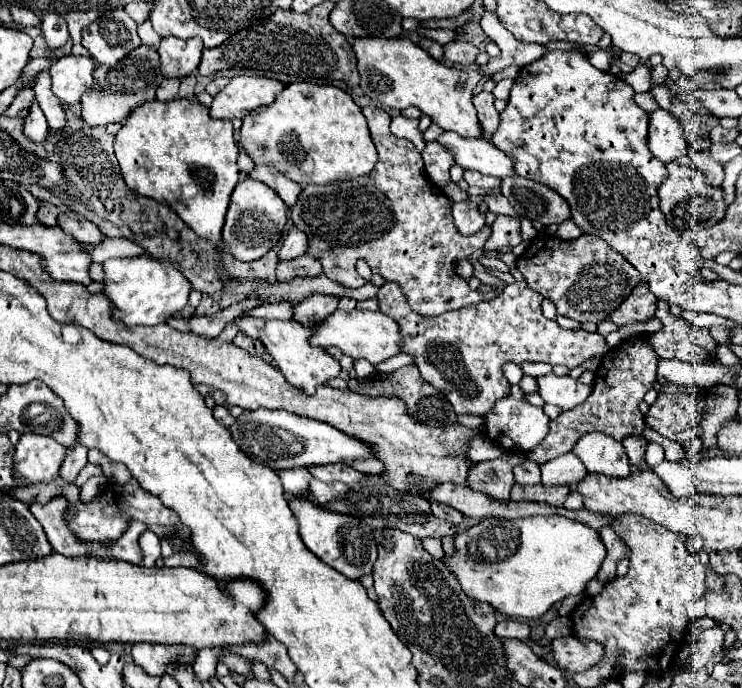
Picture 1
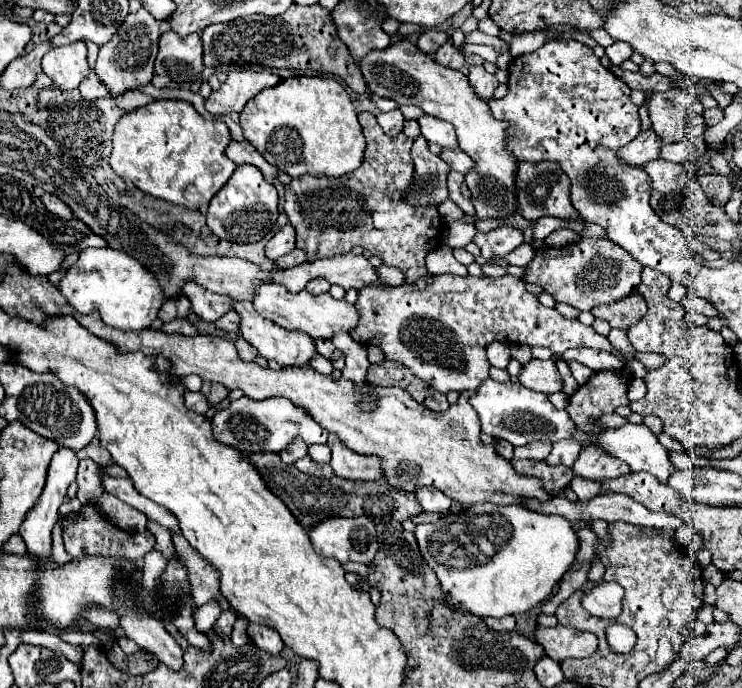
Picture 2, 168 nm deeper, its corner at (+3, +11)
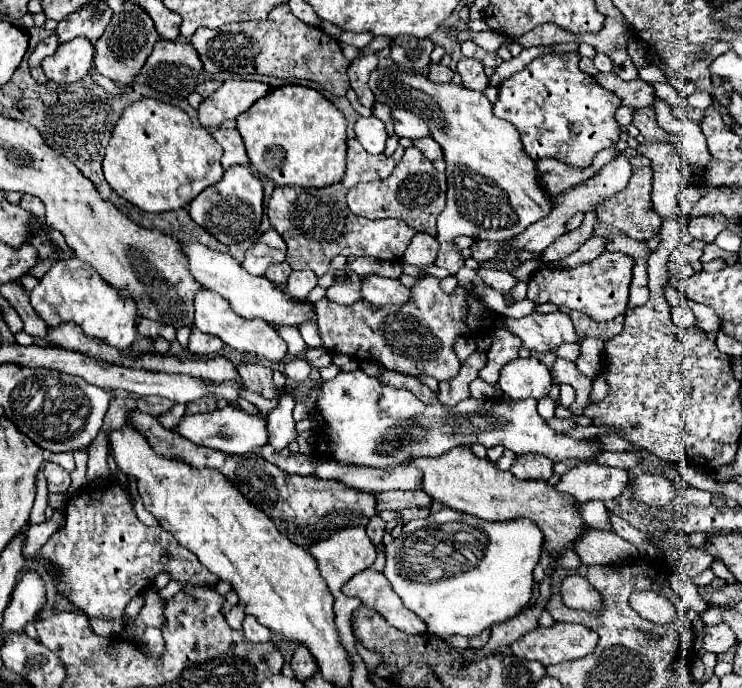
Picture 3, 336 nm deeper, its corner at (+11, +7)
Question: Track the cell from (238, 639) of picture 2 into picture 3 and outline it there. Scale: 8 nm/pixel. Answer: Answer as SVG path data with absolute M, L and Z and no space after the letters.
M238 604L238 606L234 606L228 614L226 614L226 622L230 624L230 628L234 628L234 630L240 630L242 628L242 620L244 620L244 606L242 604Z

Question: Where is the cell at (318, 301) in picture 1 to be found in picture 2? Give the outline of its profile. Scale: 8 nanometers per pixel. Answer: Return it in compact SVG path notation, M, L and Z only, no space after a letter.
M316 278L316 280L310 280L310 282L308 282L306 290L308 290L310 294L318 296L318 294L322 294L322 292L328 292L330 286L328 286L328 280L324 280L324 278Z

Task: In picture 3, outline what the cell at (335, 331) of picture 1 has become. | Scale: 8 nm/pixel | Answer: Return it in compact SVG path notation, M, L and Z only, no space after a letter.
M180 244L180 248L186 254L188 270L192 272L192 278L198 280L198 284L202 284L202 288L212 290L212 292L220 294L224 300L228 300L232 310L238 316L244 316L244 318L260 316L266 322L274 322L274 324L282 324L282 326L298 326L304 320L314 318L314 310L312 310L310 302L300 304L296 300L290 300L290 296L286 292L282 292L276 284L272 284L268 278L248 274L230 254L212 250L204 244Z

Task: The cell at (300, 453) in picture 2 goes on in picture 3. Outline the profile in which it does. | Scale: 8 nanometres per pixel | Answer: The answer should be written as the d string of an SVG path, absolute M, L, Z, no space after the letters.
M286 392L278 400L278 406L268 414L268 442L276 450L286 448L288 442L296 438L296 430L294 430L296 422L292 418L294 404L296 404L294 396L290 392Z

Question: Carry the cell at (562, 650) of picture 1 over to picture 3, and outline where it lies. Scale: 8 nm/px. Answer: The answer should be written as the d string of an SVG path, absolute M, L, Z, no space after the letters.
M556 622L550 628L534 628L532 632L528 632L526 636L522 636L520 640L516 640L510 650L514 656L518 658L526 658L526 660L538 660L544 666L550 664L560 664L566 660L576 660L582 658L586 654L590 654L598 644L598 636L596 632L592 632L590 628L582 626L582 624L570 624L570 622Z

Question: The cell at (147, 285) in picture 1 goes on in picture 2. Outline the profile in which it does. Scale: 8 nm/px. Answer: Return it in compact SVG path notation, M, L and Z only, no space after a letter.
M86 248L58 288L80 314L98 312L104 324L118 330L142 330L152 326L166 300L156 276L138 260L114 248Z

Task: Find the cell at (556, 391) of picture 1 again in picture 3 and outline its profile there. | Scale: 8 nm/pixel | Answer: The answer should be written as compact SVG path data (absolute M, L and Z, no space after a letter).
M534 356L508 362L502 368L498 380L498 388L512 400L526 400L526 398L540 400L548 396L550 386L552 376L548 368Z

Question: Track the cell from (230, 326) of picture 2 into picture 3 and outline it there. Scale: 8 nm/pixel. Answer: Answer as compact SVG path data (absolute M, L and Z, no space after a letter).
M192 328L190 332L190 344L188 350L196 356L206 356L206 354L216 354L224 348L224 342L220 342L220 338L212 336L212 334L204 334L198 332L198 328Z

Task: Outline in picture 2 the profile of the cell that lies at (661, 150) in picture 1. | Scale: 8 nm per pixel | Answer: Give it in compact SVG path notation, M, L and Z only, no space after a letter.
M652 128L644 130L640 136L636 136L626 148L620 148L620 158L626 160L628 164L632 166L642 166L650 160L656 160L660 158L660 152L662 152L662 146L660 140L656 140L656 134L652 132Z

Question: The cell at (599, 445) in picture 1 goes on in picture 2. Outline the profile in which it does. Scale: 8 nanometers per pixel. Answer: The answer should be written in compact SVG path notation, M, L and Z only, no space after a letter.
M582 448L580 456L574 464L574 474L600 482L606 478L618 478L628 474L630 468L622 460L612 460L612 456L604 456L600 448Z

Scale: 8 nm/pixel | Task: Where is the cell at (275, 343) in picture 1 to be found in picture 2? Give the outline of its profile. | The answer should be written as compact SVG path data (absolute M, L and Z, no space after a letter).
M236 302L234 310L240 314L240 334L266 358L266 360L276 360L280 366L304 366L308 364L316 354L316 344L314 340L304 334L304 332L290 332L286 328L280 328L278 324L272 324L270 320L264 320L254 308L252 302Z

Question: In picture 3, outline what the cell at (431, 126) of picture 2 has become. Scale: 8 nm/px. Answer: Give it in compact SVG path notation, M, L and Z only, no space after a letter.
M392 108L392 120L394 120L394 132L396 136L406 136L410 140L430 136L428 124L420 120L414 112L404 110L404 108Z

